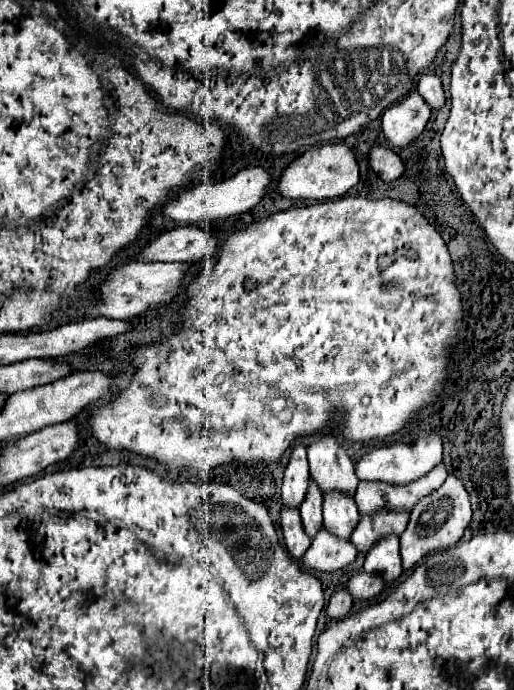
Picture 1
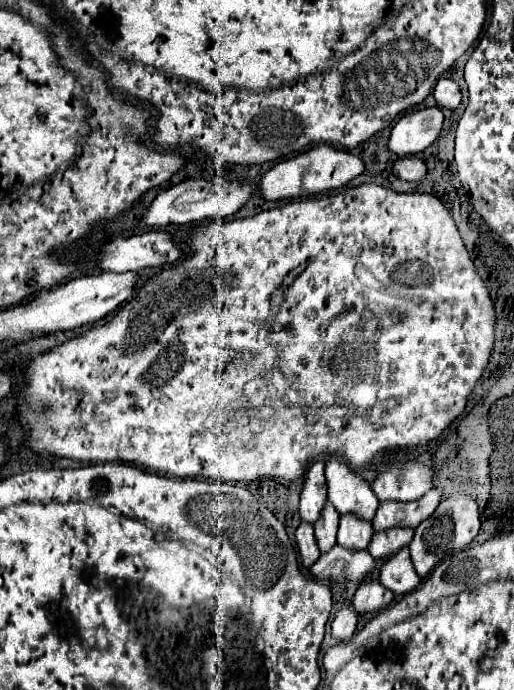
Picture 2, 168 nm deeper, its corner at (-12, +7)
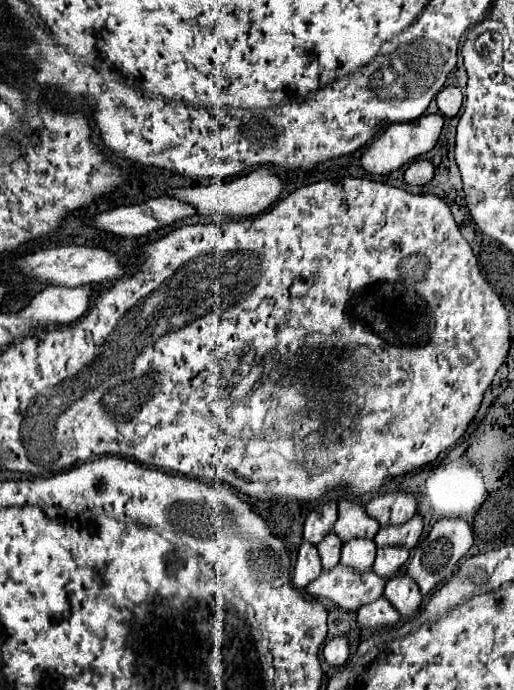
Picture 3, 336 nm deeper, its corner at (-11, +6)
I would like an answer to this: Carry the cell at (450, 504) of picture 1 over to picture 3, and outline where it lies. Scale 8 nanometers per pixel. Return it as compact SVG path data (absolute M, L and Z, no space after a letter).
M443 518L443 520L435 522L435 526L429 532L429 536L425 538L425 542L421 542L413 550L411 560L407 564L407 574L415 580L421 594L429 596L449 576L453 576L453 572L457 570L457 562L469 552L471 546L473 546L473 532L471 532L469 524L465 520L461 520L461 518Z

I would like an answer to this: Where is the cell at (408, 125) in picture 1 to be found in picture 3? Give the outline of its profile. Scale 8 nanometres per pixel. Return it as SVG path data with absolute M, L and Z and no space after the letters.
M423 114L417 120L403 122L403 124L391 124L383 136L379 136L361 156L361 168L369 174L389 174L393 170L399 170L403 164L413 162L421 154L427 154L433 150L433 146L439 140L443 128L443 116L441 114Z

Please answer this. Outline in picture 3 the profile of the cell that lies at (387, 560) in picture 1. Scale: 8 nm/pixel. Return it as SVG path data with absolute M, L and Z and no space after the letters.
M407 574L395 576L387 582L385 598L397 608L397 612L403 618L415 616L421 608L421 602L423 602L423 596L421 596L417 584Z

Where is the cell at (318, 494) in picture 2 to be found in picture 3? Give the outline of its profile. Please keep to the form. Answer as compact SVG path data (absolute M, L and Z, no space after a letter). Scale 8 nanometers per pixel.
M321 502L315 510L309 512L303 528L303 538L317 546L327 534L333 532L337 520L337 504L335 502Z

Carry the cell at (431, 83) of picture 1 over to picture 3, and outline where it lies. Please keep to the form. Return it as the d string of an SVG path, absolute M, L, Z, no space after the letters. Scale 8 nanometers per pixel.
M447 86L437 94L439 112L443 116L447 116L447 118L457 116L457 112L461 110L461 104L463 104L463 94L461 94L461 90L457 86Z

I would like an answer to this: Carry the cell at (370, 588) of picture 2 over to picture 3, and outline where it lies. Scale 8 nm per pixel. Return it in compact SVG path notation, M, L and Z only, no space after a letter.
M379 598L371 604L365 604L357 610L357 620L363 628L369 628L369 630L381 630L381 628L387 628L387 626L395 626L399 622L399 612L385 600L385 598Z

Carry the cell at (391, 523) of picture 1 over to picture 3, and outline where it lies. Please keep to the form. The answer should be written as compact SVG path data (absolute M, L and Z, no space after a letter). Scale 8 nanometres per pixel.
M379 548L373 564L373 572L389 580L401 572L407 560L409 560L409 552L405 548Z

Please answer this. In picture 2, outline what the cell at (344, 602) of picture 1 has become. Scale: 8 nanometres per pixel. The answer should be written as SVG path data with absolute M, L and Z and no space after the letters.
M344 605L336 613L336 617L332 621L332 633L334 633L334 637L338 637L342 641L344 639L350 639L352 633L354 633L354 629L356 629L356 621L358 621L356 609L352 605Z

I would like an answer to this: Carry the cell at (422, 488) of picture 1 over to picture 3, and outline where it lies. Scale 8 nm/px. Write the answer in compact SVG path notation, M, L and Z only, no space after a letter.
M413 516L409 522L405 522L403 526L387 526L381 528L375 536L375 544L379 548L387 548L387 546L403 546L407 550L415 548L419 536L423 530L423 520L421 516Z

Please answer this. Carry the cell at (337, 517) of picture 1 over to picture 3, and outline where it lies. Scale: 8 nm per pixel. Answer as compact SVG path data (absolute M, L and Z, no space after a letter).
M361 538L349 540L347 544L343 544L341 564L357 572L369 572L373 568L375 552L377 552L377 546L373 540L361 540Z

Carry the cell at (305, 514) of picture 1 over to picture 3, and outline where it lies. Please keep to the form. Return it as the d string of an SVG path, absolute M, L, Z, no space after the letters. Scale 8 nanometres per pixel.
M329 534L319 546L319 556L323 562L323 570L331 570L339 564L339 556L341 556L341 540L335 534Z

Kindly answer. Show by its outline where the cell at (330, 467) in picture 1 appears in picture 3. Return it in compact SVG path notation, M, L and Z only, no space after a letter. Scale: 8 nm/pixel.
M343 496L339 500L339 518L335 522L335 534L341 538L341 542L347 542L351 538L375 538L375 532L379 530L379 524L365 514L365 510Z

